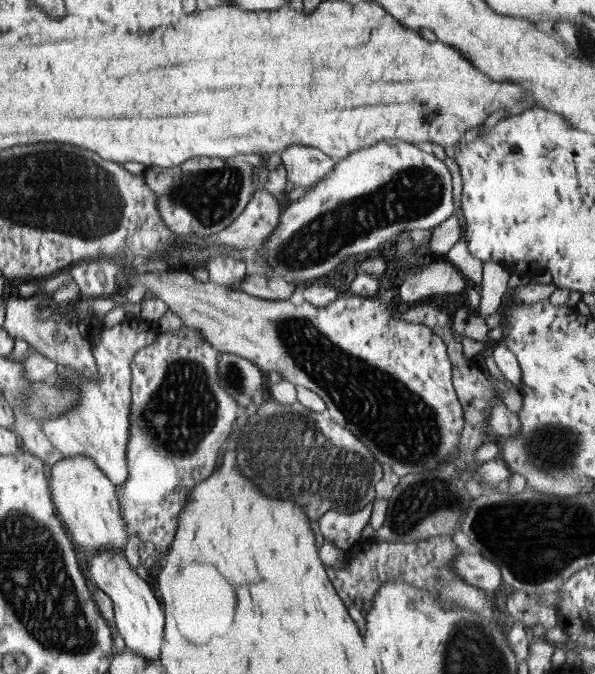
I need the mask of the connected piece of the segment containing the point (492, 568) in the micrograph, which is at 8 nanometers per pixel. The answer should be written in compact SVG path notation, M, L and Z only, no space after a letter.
M460 552L453 558L451 566L465 582L484 590L487 594L494 594L494 590L502 581L500 568L481 554L472 555Z

